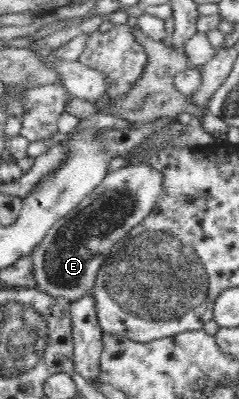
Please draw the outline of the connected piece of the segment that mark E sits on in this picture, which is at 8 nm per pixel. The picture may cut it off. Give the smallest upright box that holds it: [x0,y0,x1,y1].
[28,162,162,302]

